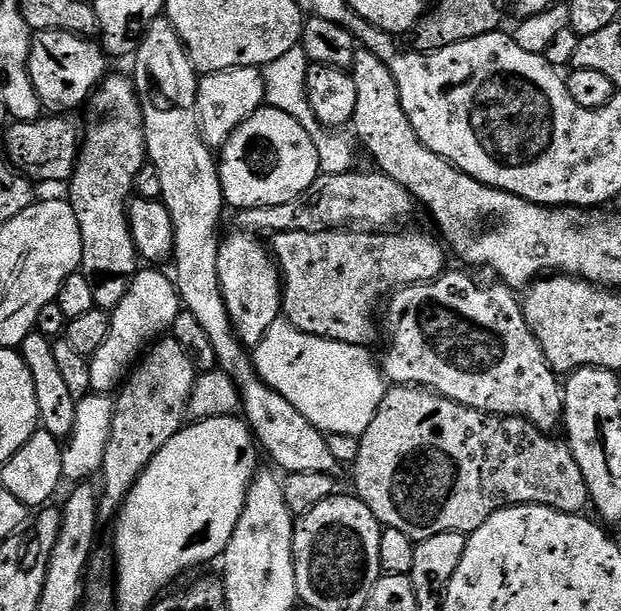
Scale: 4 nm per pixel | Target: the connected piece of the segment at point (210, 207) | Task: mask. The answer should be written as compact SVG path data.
M158 19L151 23L133 63L131 77L145 115L147 157L159 171L163 186L161 202L173 220L175 243L172 260L177 261L175 284L181 304L188 313L195 315L195 319L199 319L203 331L207 331L215 346L217 369L225 372L222 374L233 382L239 394L240 408L245 408L244 420L258 446L264 452L266 449L270 459L278 465L276 468L285 475L299 471L311 475L336 474L339 463L335 455L331 455L328 436L319 432L311 419L305 418L260 377L250 350L233 330L231 315L219 287L217 266L222 243L222 238L217 237L217 228L221 225L221 212L227 209L221 190L219 161L201 133L201 122L197 116L199 74L170 21Z

